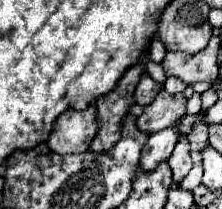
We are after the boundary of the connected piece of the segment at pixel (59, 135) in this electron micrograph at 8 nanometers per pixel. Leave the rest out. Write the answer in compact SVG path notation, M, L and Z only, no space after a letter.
M87 105L83 111L67 109L55 119L55 129L51 129L47 145L59 155L87 151L97 133L95 125L95 107Z

